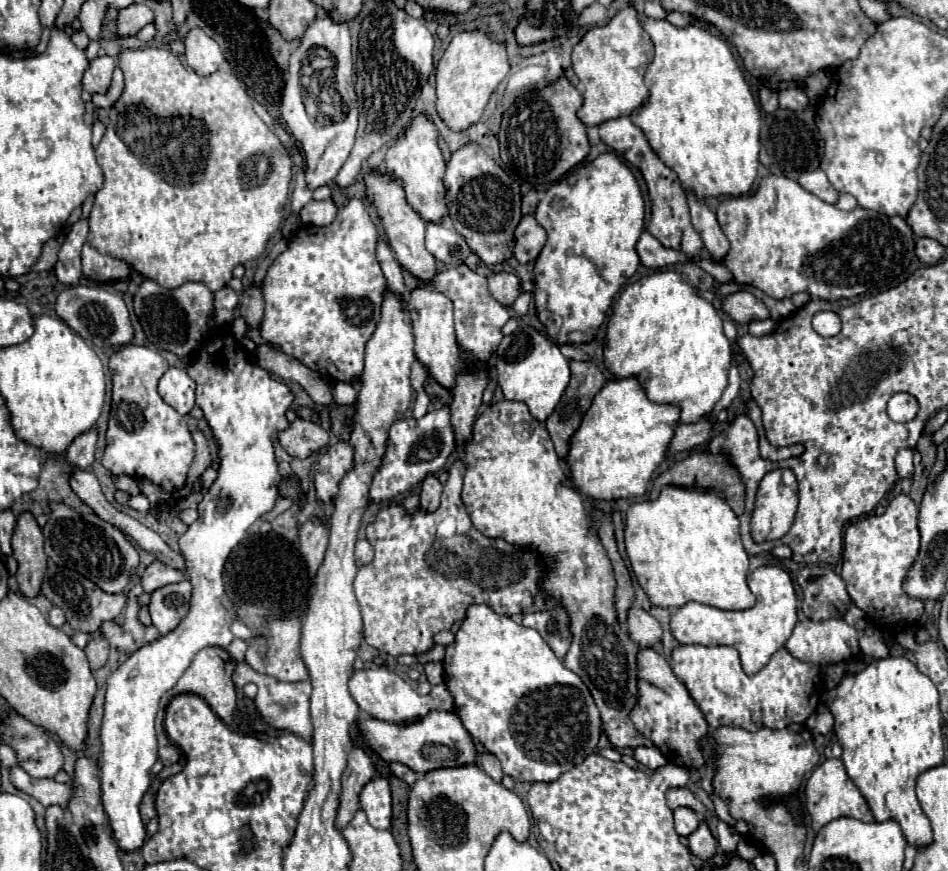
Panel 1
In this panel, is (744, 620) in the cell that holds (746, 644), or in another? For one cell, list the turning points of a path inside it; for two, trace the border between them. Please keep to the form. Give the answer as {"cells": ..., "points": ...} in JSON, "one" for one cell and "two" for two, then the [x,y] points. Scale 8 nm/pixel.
{"cells":"one","points":[[745,632]]}

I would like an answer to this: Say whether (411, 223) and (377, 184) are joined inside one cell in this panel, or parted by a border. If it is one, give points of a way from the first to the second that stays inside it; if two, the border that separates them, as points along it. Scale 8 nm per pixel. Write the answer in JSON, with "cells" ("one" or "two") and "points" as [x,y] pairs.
{"cells":"one","points":[[396,201]]}

